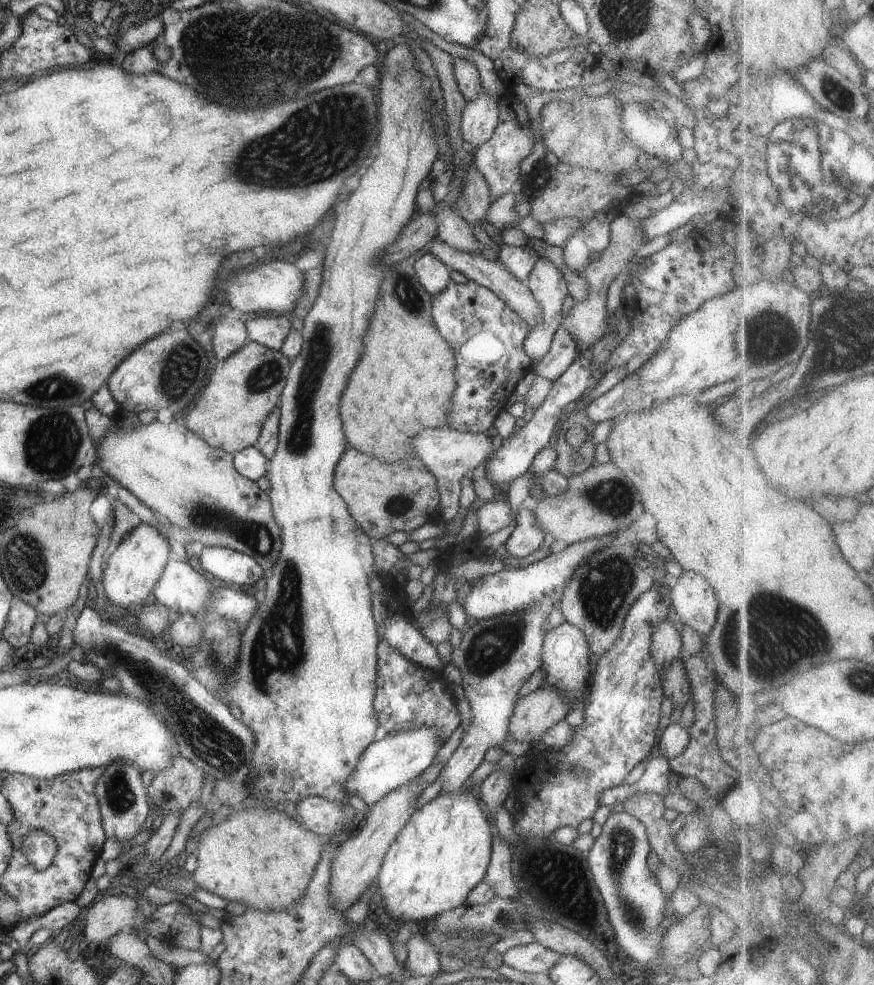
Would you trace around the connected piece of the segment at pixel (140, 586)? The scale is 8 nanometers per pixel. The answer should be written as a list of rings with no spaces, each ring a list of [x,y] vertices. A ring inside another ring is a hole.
[[[142,522],[132,529],[130,534],[126,534],[116,550],[112,554],[107,554],[104,559],[102,586],[106,596],[125,614],[142,608],[148,596],[154,594],[158,580],[171,557],[173,554],[166,536],[156,526]]]

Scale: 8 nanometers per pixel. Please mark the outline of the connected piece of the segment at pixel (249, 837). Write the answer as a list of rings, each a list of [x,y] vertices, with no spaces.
[[[271,804],[268,808],[245,809],[239,806],[224,821],[215,826],[210,824],[205,830],[200,834],[195,850],[198,866],[191,876],[194,884],[220,898],[242,902],[248,909],[263,912],[286,910],[304,896],[326,844],[326,838],[306,830],[298,821]]]

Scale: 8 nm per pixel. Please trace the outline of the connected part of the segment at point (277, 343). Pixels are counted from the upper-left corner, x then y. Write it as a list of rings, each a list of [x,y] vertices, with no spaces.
[[[261,313],[246,320],[246,332],[249,341],[256,342],[265,348],[279,352],[282,342],[292,329],[290,315]]]

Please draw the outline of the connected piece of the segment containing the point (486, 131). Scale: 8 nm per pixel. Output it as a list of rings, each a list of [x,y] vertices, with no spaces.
[[[480,90],[476,100],[470,100],[462,112],[461,136],[467,149],[473,151],[486,140],[490,140],[500,116],[499,100],[491,97],[487,90]]]

